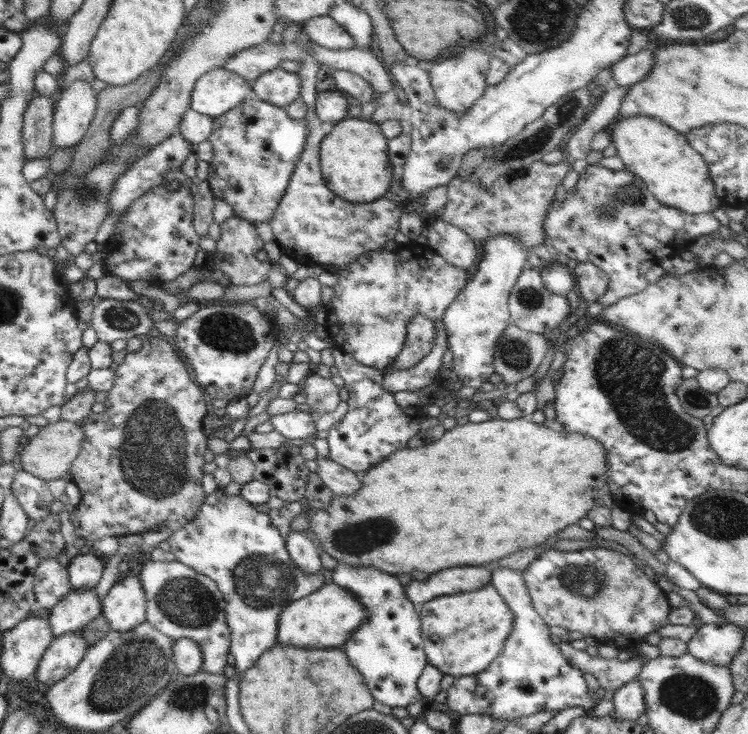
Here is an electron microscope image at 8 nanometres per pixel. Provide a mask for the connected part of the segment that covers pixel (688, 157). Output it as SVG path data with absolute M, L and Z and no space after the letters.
M621 116L610 124L608 130L625 170L642 179L658 202L682 210L685 214L706 214L722 205L706 161L689 145L685 135L648 116Z

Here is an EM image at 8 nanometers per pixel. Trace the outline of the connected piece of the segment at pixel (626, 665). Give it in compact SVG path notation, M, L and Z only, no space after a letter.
M561 640L558 644L564 658L583 673L590 672L604 690L616 690L620 686L636 680L642 664L648 662L648 657L632 655L629 660L608 659L591 656L584 650L577 650L569 642Z

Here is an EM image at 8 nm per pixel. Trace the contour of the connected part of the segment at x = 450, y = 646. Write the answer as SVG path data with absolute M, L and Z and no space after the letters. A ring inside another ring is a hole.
M491 584L470 592L432 598L421 605L418 616L427 662L443 675L455 678L482 672L500 654L514 626L514 613ZM432 634L439 636L438 642L430 641Z

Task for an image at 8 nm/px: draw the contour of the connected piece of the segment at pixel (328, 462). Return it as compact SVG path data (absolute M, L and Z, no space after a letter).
M316 457L316 464L318 464L317 474L334 495L352 495L362 485L361 478L355 472L328 457Z

